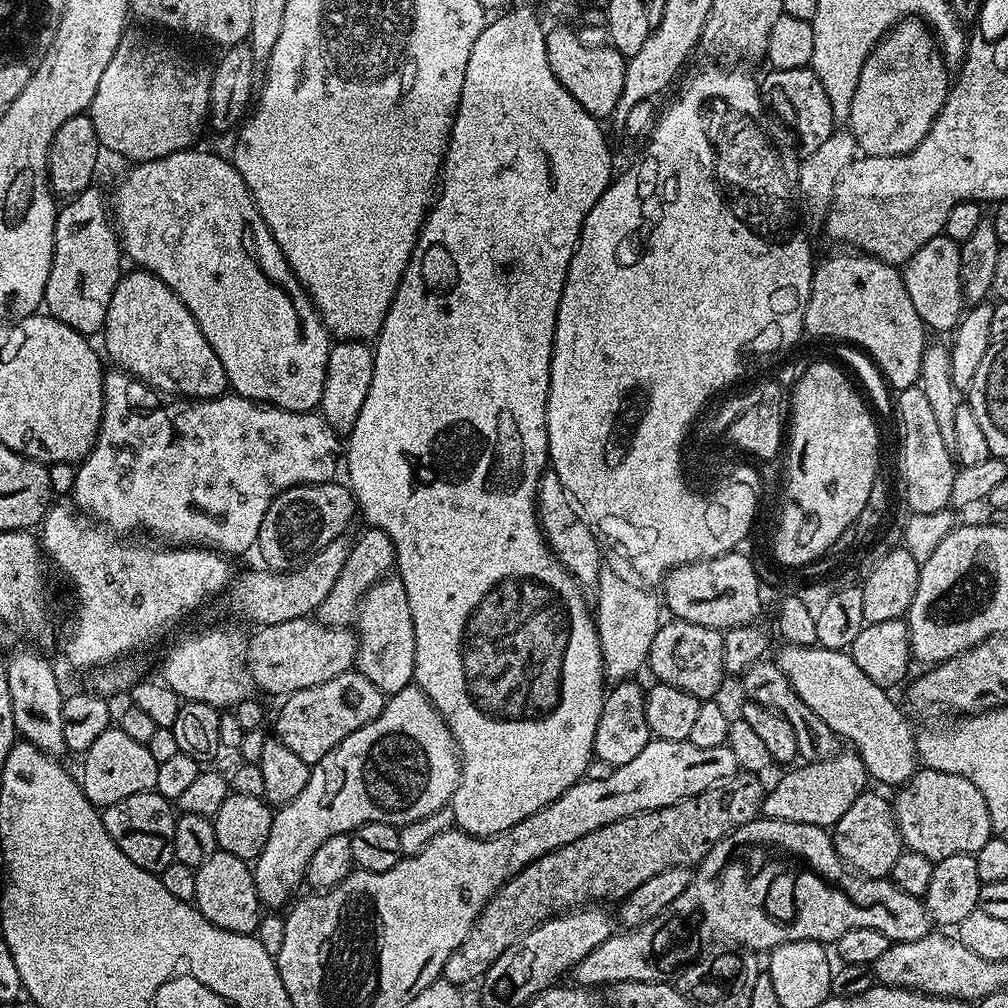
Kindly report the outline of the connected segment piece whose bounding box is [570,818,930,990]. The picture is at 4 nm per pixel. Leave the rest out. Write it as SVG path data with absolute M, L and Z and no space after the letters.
M757 818L751 820L748 824L741 824L739 828L735 828L733 832L728 833L727 836L713 843L712 848L709 849L707 854L704 855L704 859L700 861L698 867L692 872L692 880L686 886L686 890L682 890L682 894L678 894L678 898L674 898L674 902L670 902L670 906L666 906L666 910L662 910L662 914L658 914L650 922L637 924L624 930L628 932L620 932L620 930L613 931L612 936L606 938L606 942L594 946L594 950L590 950L590 954L586 954L586 958L582 958L582 962L578 962L573 966L570 973L570 980L573 985L589 990L600 990L603 984L615 986L625 984L631 980L634 982L654 982L655 980L661 979L662 974L660 972L674 971L673 973L675 973L677 970L683 969L689 962L697 959L698 952L695 952L692 948L698 947L703 940L708 940L711 936L721 936L724 940L733 940L736 943L733 945L739 946L741 949L751 950L757 954L764 954L773 948L782 946L786 942L817 940L819 944L828 946L838 938L842 938L842 934L846 934L846 930L858 930L859 928L882 930L882 934L886 934L886 938L890 942L917 940L928 935L930 921L921 897L906 894L906 890L902 890L899 886L893 884L891 879L881 878L879 876L862 876L859 872L849 868L845 864L844 859L837 854L829 829L819 828L813 824L799 824L798 822L786 822L785 820Z

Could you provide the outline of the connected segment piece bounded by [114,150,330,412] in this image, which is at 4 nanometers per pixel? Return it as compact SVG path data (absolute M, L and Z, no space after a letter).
M185 150L172 152L157 160L146 160L137 163L128 172L128 177L116 188L116 204L114 200L114 227L120 238L123 255L133 260L137 269L154 274L178 294L178 298L190 310L194 322L198 322L198 330L206 334L206 342L218 354L218 362L222 362L222 370L226 370L229 389L237 396L244 396L247 400L254 400L264 406L281 408L287 412L310 412L320 407L322 390L326 386L326 366L328 365L328 349L330 347L330 333L320 320L320 314L312 304L312 299L298 282L298 278L290 270L278 242L274 242L274 234L266 226L242 174L238 174L231 159L215 156L212 152L196 152Z

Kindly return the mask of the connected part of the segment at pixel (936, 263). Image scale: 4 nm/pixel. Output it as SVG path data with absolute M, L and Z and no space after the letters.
M946 235L935 236L926 242L903 265L902 275L906 294L910 294L910 302L914 302L914 310L918 310L918 318L924 323L925 329L936 332L951 333L956 325L960 323L960 317L966 311L964 302L964 291L962 290L962 274L960 273L960 246L955 244L951 238Z

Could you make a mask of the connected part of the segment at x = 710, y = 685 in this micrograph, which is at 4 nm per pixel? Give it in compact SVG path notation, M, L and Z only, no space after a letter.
M672 618L669 621L669 624L668 621L661 623L658 634L654 634L646 665L647 671L652 671L659 683L686 690L686 694L697 696L702 702L713 699L717 695L716 691L723 686L724 680L726 681L724 632L685 620Z

